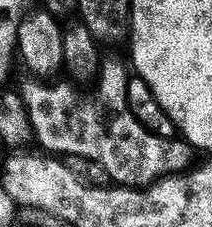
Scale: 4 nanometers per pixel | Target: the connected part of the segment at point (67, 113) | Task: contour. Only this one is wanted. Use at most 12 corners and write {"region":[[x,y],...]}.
{"region":[[103,57],[94,95],[27,77],[33,137],[111,183],[141,188],[191,163],[126,103],[127,63]]}

